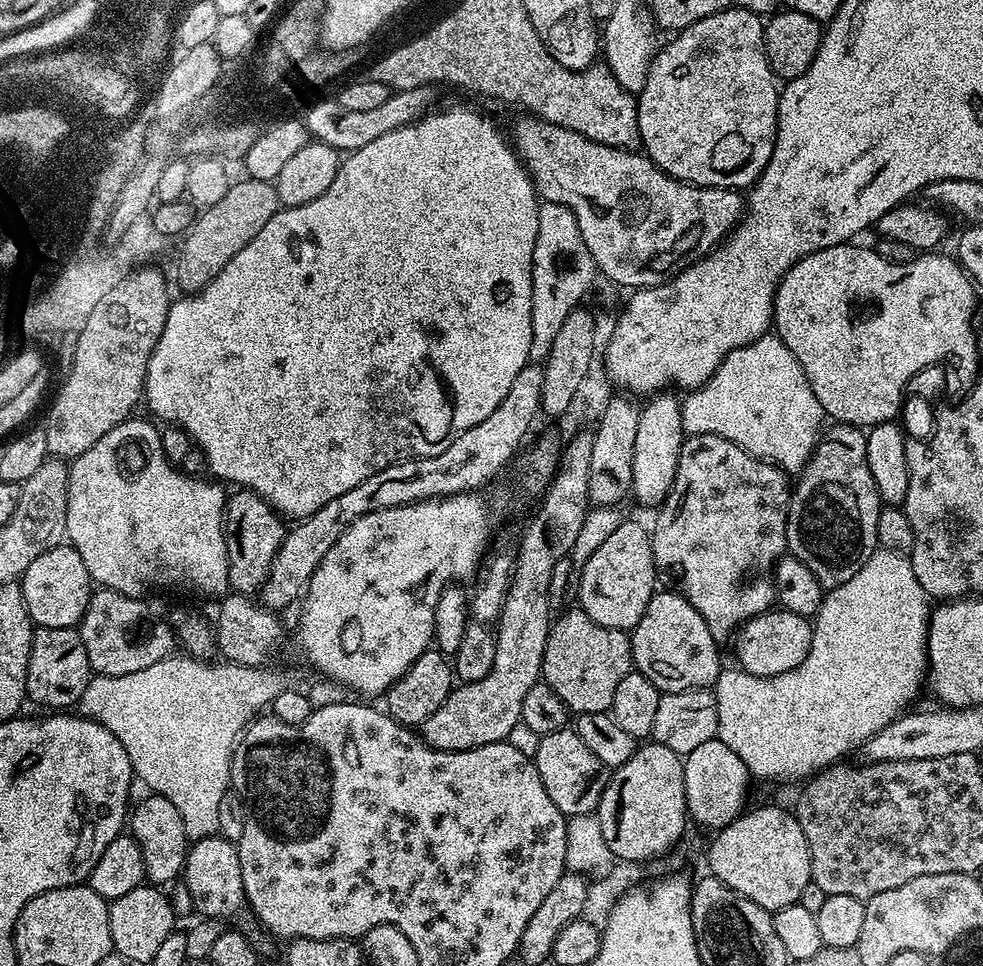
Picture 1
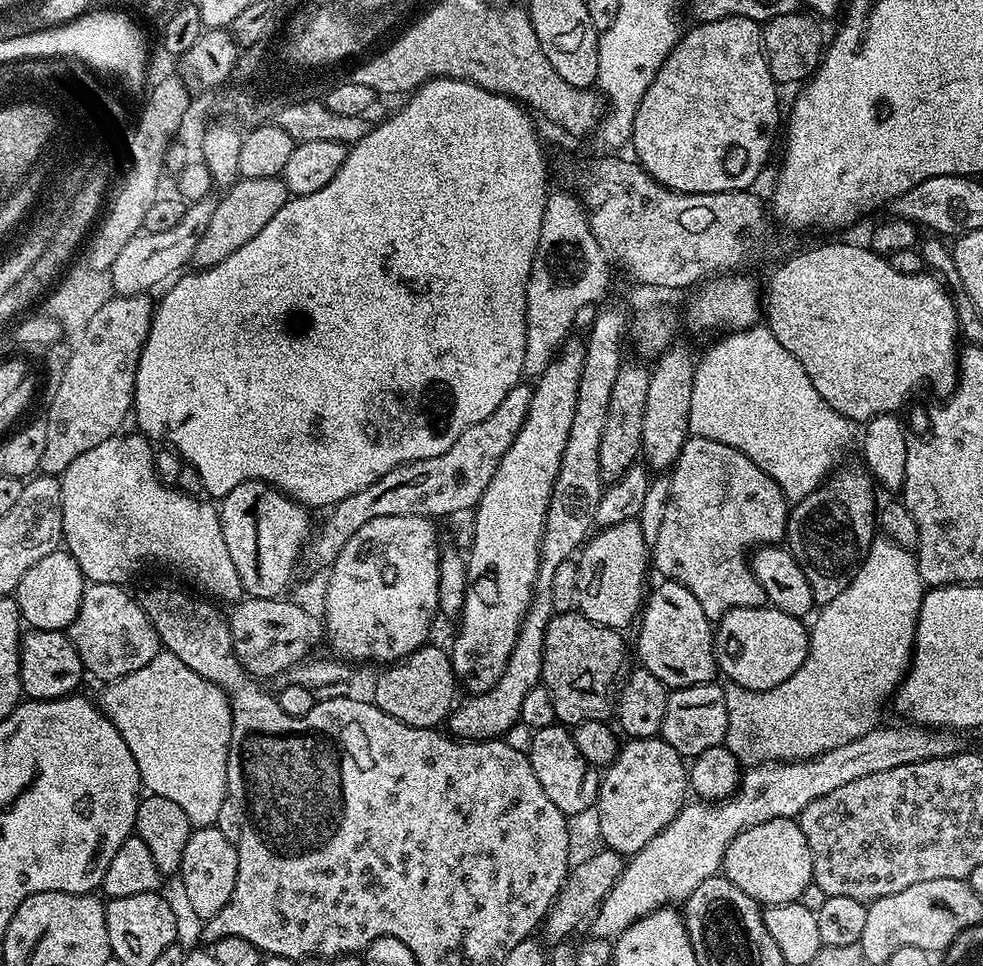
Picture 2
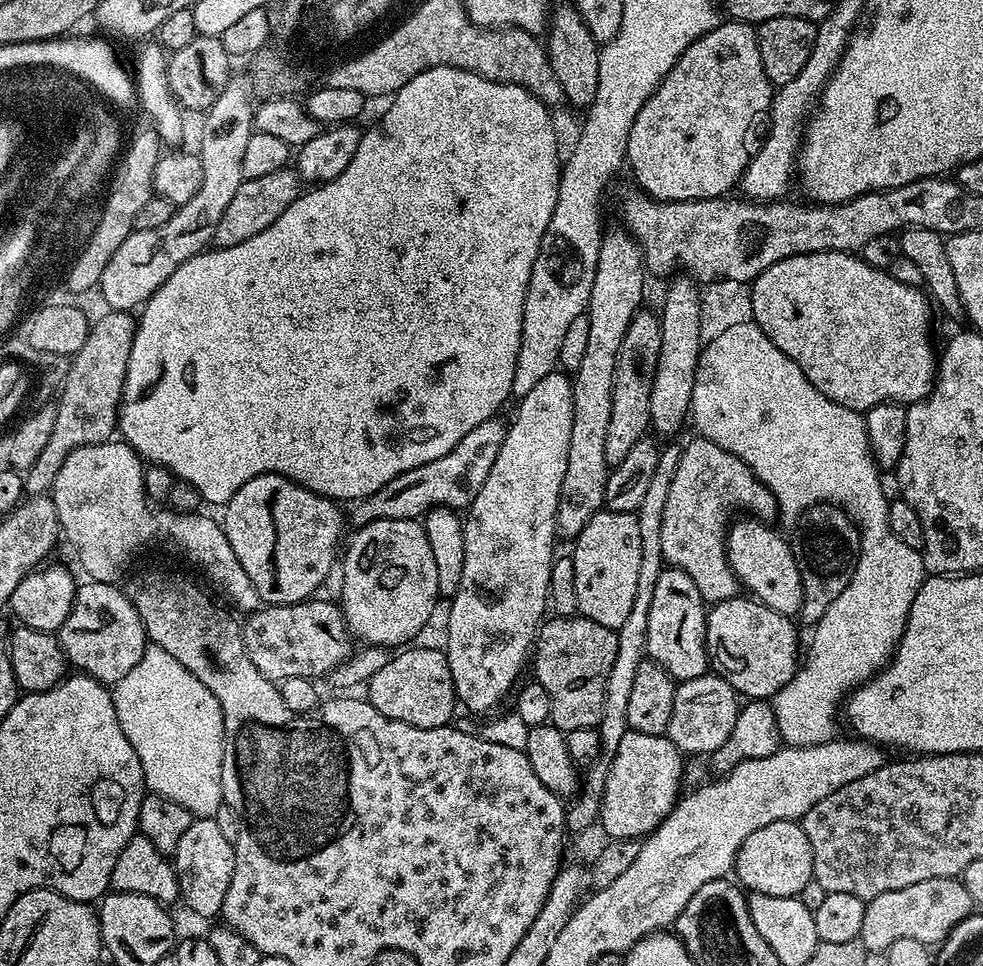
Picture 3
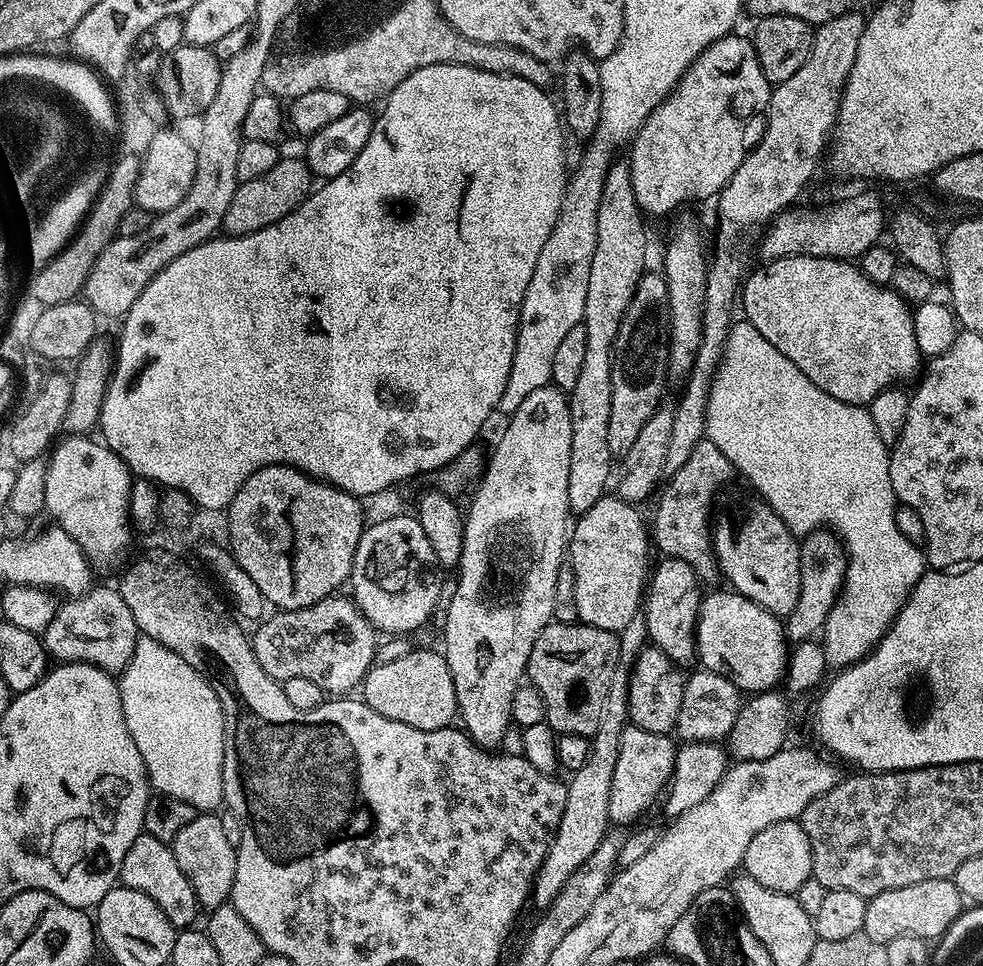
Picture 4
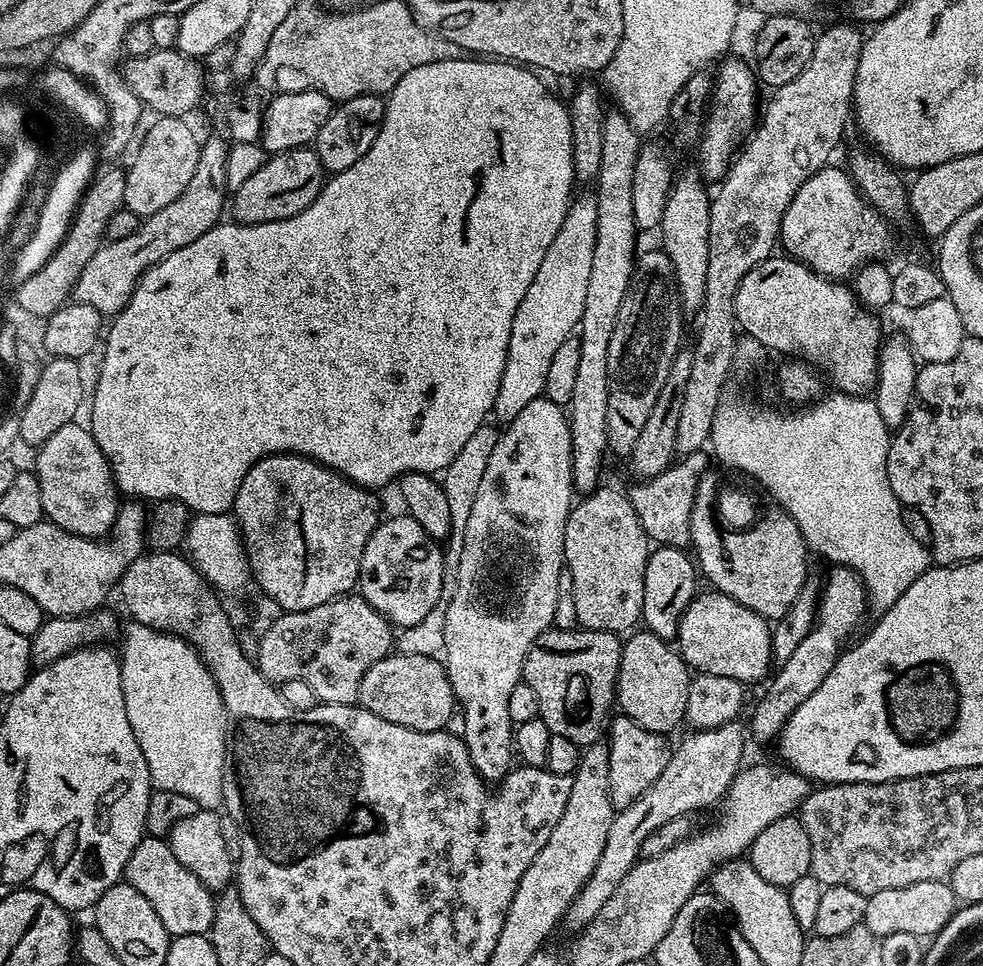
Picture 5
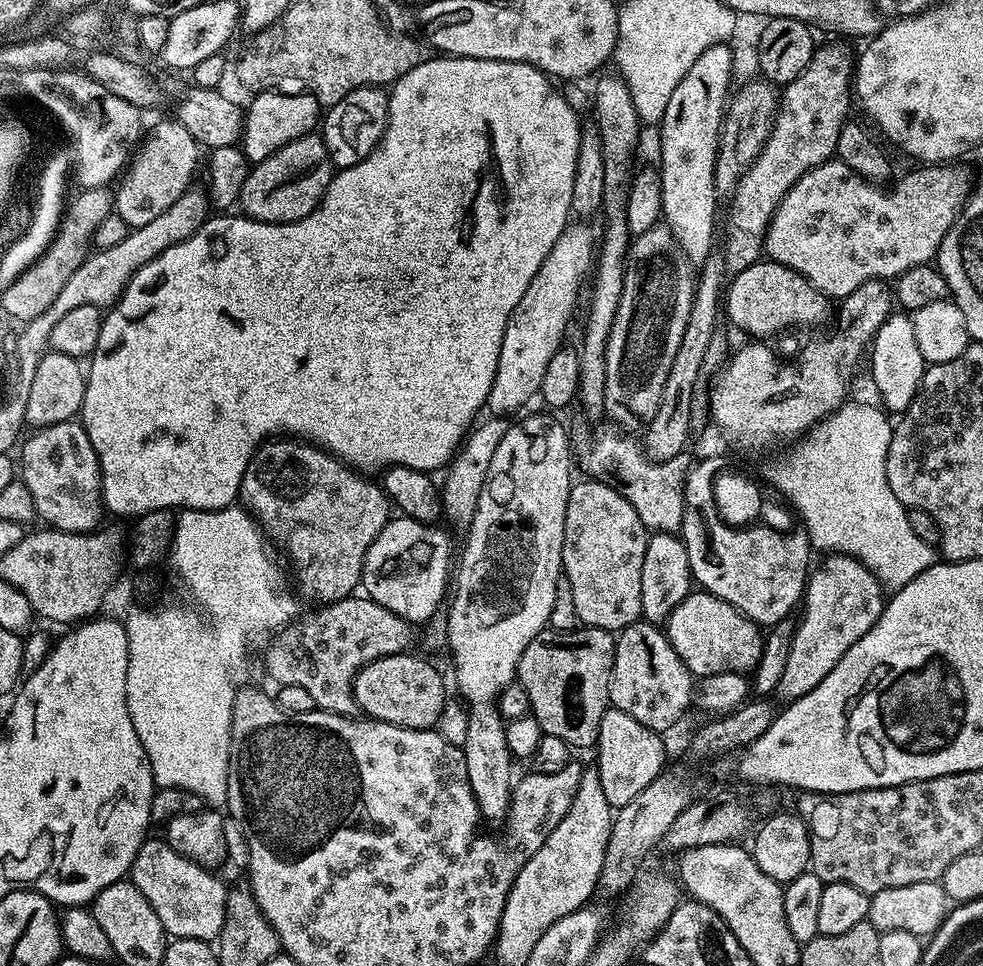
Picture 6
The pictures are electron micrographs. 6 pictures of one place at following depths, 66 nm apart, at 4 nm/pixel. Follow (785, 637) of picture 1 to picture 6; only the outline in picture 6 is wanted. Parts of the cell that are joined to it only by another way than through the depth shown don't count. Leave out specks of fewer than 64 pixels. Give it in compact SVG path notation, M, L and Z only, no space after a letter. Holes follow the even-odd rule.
M703 590L689 592L685 600L678 602L678 606L674 606L666 621L666 635L674 646L678 658L682 658L688 671L696 678L723 672L751 673L760 661L764 645L764 636L755 622L746 619L737 608L730 606L730 602L722 602L722 598Z

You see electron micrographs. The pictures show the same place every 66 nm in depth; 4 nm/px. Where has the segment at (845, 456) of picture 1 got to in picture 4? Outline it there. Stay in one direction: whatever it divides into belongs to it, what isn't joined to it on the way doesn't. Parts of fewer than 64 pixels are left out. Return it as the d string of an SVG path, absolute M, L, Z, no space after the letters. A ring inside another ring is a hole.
M813 530L799 541L800 545L800 589L796 608L783 617L784 637L789 645L804 641L815 641L823 633L824 623L830 610L840 599L844 586L844 575L848 569L848 557L839 536L830 530Z

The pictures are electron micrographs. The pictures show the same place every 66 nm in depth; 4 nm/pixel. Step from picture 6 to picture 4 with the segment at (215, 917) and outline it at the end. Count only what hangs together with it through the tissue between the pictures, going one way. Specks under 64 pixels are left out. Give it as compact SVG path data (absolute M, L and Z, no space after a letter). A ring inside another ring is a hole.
M146 831L134 838L130 850L126 850L126 858L122 858L122 870L119 883L130 890L138 890L146 894L166 914L166 918L177 930L187 929L196 920L198 905L196 895L182 870L178 870L178 862L174 858L171 847L165 841L154 838Z

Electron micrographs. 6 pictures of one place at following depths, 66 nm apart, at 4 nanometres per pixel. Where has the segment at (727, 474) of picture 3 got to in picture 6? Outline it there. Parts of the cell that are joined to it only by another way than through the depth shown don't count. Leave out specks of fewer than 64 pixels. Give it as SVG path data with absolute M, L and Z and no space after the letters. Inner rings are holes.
M616 426L607 427L598 429L593 436L584 432L580 437L575 437L574 456L578 461L579 471L581 468L585 477L600 480L603 484L619 490L622 498L626 498L626 502L630 502L630 506L634 506L634 510L638 510L638 518L642 518L645 528L653 533L679 533L680 523L684 517L684 477L687 476L690 467L687 455L681 454L669 460L653 462L645 456L644 445L635 435L625 434Z

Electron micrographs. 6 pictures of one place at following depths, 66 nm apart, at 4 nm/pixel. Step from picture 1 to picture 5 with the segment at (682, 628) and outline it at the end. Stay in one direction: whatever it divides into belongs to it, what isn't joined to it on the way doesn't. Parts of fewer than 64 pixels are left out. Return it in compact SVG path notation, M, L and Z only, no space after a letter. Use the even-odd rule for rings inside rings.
M656 546L649 551L642 590L642 610L644 611L642 624L647 631L663 640L675 641L676 631L680 629L682 614L692 601L692 597L698 592L696 576L698 580L697 565L685 549Z

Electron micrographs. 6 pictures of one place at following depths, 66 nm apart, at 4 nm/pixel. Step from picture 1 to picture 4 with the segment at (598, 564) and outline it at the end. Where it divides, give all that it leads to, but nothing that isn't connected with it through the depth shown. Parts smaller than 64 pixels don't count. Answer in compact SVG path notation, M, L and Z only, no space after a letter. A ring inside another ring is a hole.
M605 494L598 502L594 502L594 506L590 506L590 510L579 513L575 517L574 523L570 528L570 539L566 544L566 560L572 565L574 570L574 594L578 602L578 614L580 615L579 623L589 624L590 626L598 626L598 630L610 630L619 633L628 623L634 622L636 616L641 615L642 601L646 595L646 581L650 575L650 563L648 564L648 544L650 548L650 532L646 527L646 520L636 513L637 509L633 505L628 504L615 494Z

